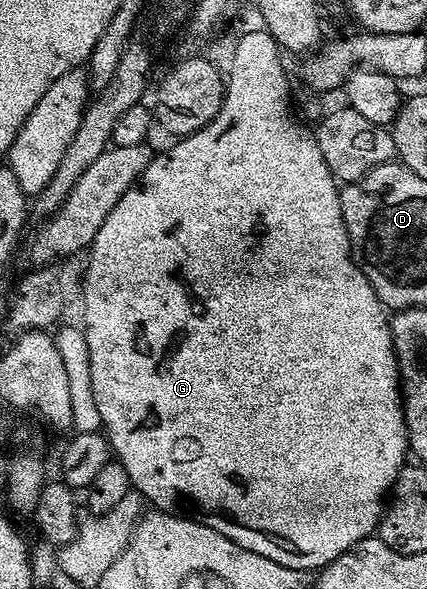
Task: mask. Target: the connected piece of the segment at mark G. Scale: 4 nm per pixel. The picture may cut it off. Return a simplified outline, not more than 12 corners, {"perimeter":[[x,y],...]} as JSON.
{"perimeter":[[248,31],[84,271],[157,511],[305,573],[408,430],[338,180]]}

